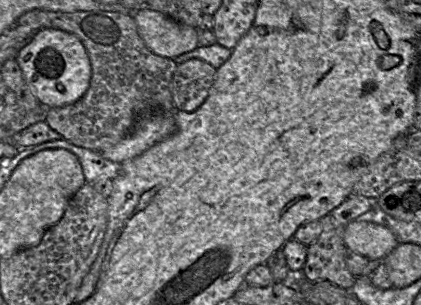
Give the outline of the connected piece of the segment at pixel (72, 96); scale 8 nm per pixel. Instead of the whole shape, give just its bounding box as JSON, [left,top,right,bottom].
[16,28,92,108]

